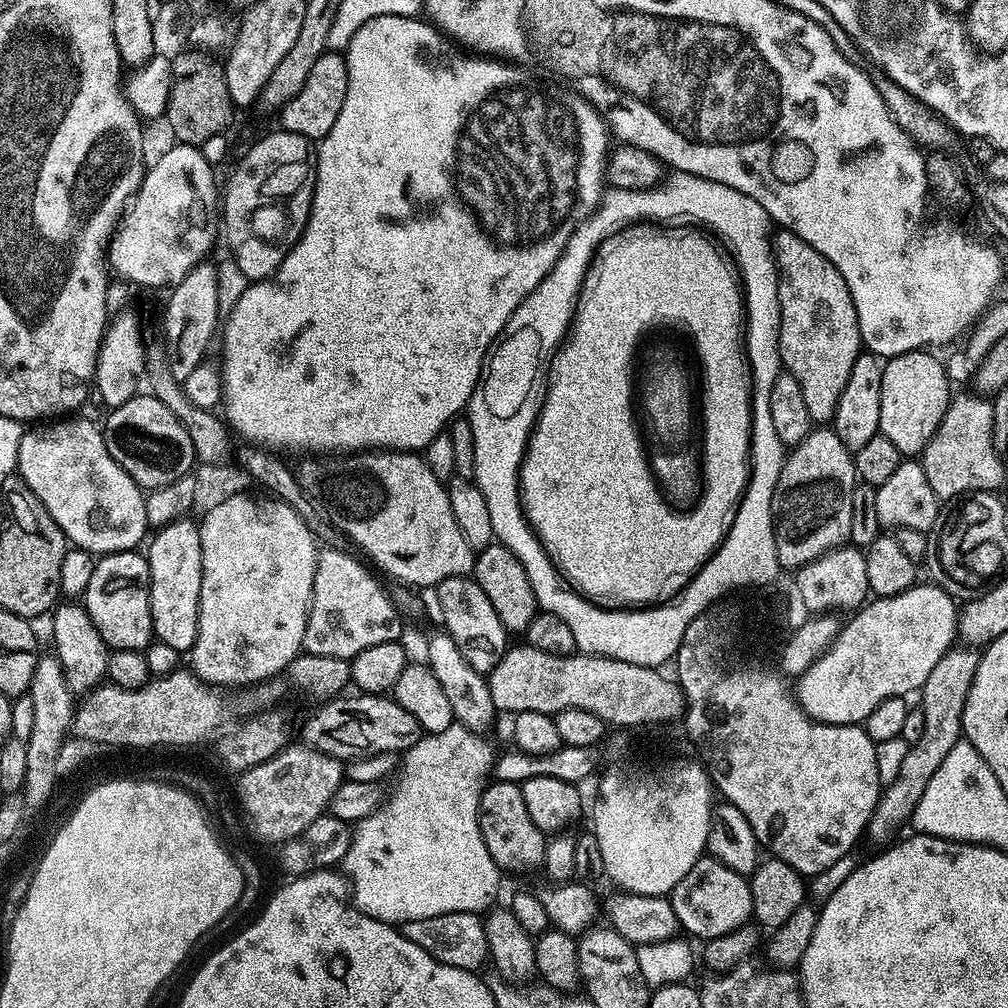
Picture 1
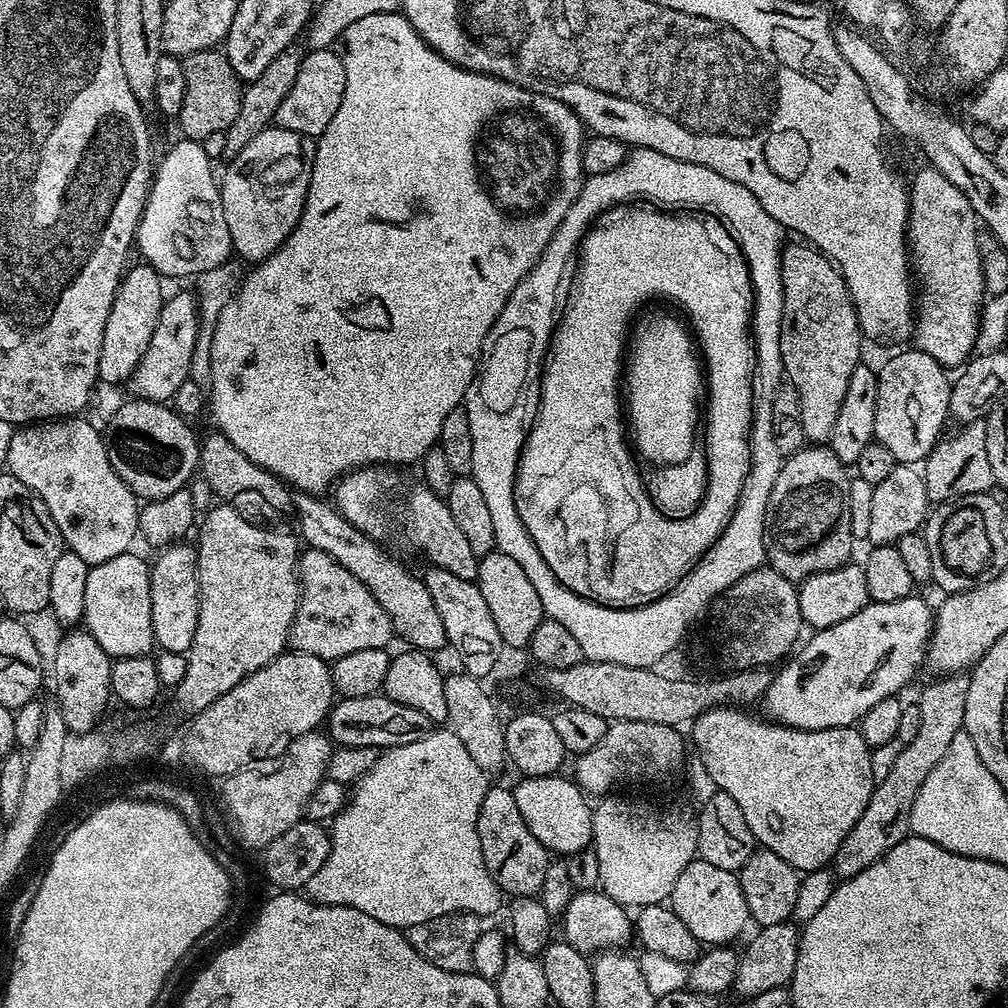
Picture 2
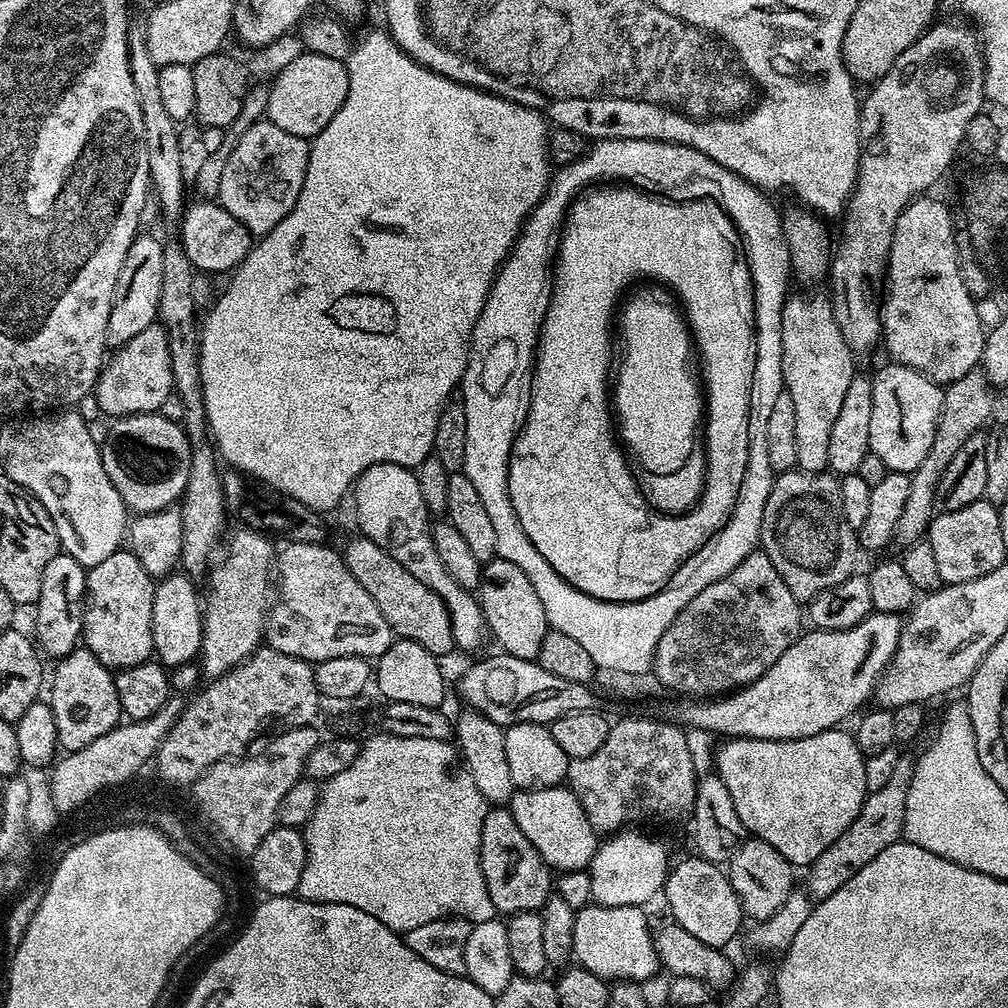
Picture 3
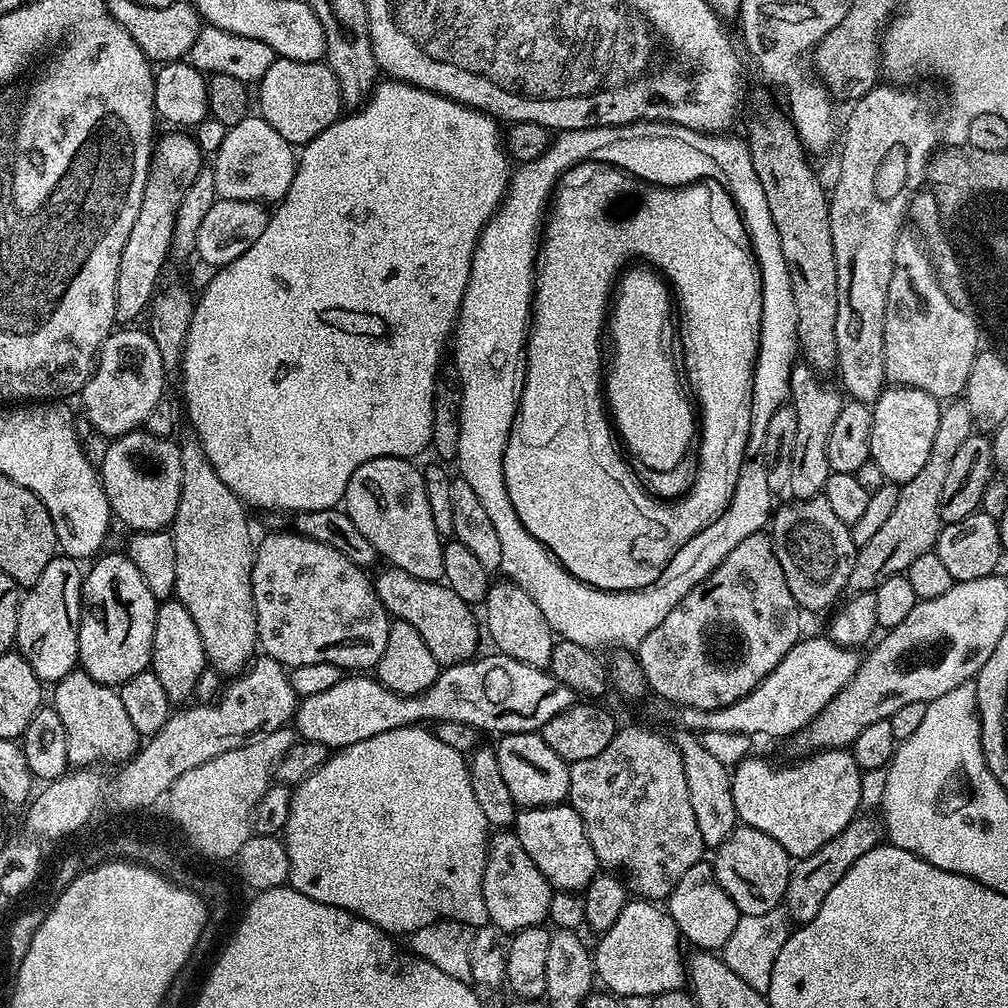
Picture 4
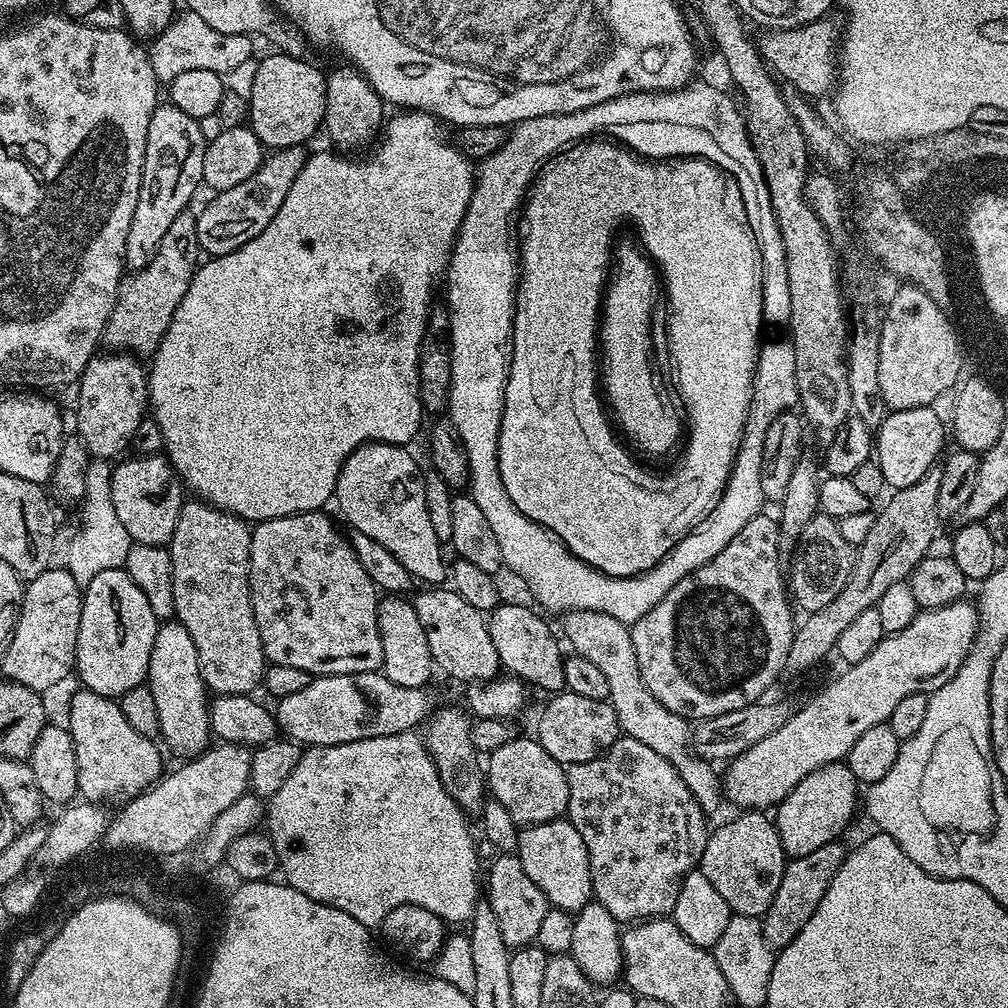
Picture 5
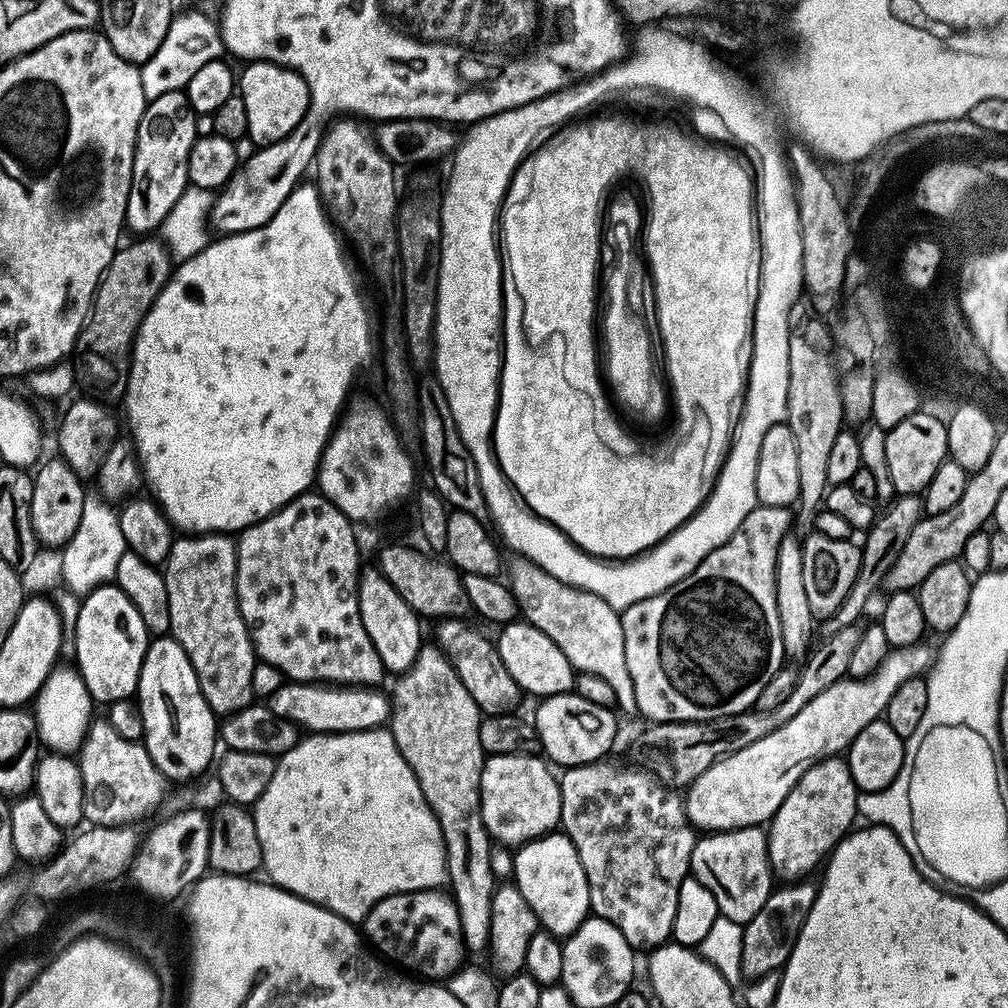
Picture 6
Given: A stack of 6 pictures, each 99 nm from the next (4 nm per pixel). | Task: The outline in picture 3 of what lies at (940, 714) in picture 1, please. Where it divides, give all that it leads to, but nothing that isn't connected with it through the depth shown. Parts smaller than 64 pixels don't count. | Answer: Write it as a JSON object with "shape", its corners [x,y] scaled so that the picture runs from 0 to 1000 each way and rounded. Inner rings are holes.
{"shape":[[[893,754],[885,762],[885,767],[881,770],[881,778],[877,778],[873,783],[862,785],[861,791],[857,794],[855,804],[847,815],[835,826],[807,857],[801,858],[802,878],[800,884],[807,894],[813,895],[823,891],[827,883],[831,883],[846,869],[859,855],[867,855],[879,839],[890,836],[897,828],[897,813],[899,812],[899,784],[901,777],[905,775],[906,755]]]}

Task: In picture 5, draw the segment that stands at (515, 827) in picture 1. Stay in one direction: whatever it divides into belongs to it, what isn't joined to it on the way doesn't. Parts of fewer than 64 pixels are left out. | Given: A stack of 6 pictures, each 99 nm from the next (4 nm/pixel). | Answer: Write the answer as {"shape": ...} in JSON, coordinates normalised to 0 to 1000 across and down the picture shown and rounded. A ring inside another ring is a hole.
{"shape":[[[496,847],[493,853],[482,861],[482,895],[490,903],[490,911],[494,911],[494,919],[498,923],[498,935],[502,935],[505,942],[523,940],[529,936],[542,912],[546,900],[542,887],[530,875],[526,875],[522,863],[518,863],[515,848]]]}

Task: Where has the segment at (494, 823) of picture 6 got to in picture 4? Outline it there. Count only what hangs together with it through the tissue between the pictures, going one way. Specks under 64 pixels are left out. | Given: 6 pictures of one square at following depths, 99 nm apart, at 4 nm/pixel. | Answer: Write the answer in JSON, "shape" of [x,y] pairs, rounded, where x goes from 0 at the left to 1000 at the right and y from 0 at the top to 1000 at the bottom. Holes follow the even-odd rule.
{"shape":[[[505,726],[495,731],[496,738],[491,739],[494,761],[498,764],[498,773],[502,775],[502,781],[506,784],[506,792],[516,802],[537,802],[547,798],[559,798],[563,795],[565,784],[564,755],[558,753],[546,740],[542,740],[539,729],[536,726]]]}

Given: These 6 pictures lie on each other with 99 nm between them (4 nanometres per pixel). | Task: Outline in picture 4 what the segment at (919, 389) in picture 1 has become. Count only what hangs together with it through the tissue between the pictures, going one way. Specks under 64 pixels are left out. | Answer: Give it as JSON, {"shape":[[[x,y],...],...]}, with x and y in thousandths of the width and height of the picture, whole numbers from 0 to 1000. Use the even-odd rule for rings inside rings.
{"shape":[[[892,383],[878,384],[869,400],[864,402],[863,454],[875,465],[878,477],[890,482],[898,480],[919,462],[923,442],[927,442],[927,431],[931,428],[934,404],[934,398],[919,391],[919,387]]]}

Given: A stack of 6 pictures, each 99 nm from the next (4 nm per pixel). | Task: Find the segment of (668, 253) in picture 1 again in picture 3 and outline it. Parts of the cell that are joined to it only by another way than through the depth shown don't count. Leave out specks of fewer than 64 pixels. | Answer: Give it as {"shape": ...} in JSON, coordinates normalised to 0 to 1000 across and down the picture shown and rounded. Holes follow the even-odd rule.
{"shape":[[[587,185],[576,189],[565,203],[565,209],[558,223],[558,233],[554,239],[554,249],[550,255],[550,277],[548,280],[548,296],[544,303],[544,311],[540,313],[540,318],[534,323],[534,340],[530,354],[530,368],[528,370],[528,398],[524,404],[524,414],[520,417],[520,423],[516,426],[516,432],[512,435],[512,440],[508,443],[508,453],[504,463],[504,481],[506,482],[506,495],[510,498],[510,506],[514,510],[514,518],[518,518],[518,526],[522,526],[522,534],[530,538],[542,558],[573,585],[577,585],[582,591],[591,592],[594,595],[606,595],[613,599],[624,599],[630,595],[640,595],[649,589],[656,587],[663,580],[663,575],[677,562],[685,550],[688,550],[694,543],[714,527],[715,522],[726,512],[728,502],[732,498],[732,486],[736,486],[736,474],[740,470],[740,458],[742,457],[742,404],[744,403],[744,383],[748,375],[748,359],[750,358],[750,331],[748,322],[750,319],[750,297],[746,294],[746,273],[742,267],[742,257],[739,256],[734,241],[734,231],[726,223],[726,218],[721,210],[709,200],[709,198],[669,198],[656,196],[651,192],[644,192],[630,185]],[[631,270],[647,270],[647,273],[659,274],[659,278],[667,278],[671,286],[675,286],[678,295],[686,306],[688,320],[691,333],[691,343],[694,354],[702,364],[702,376],[706,387],[706,416],[705,416],[705,445],[700,450],[700,471],[698,474],[698,487],[694,489],[694,495],[689,504],[678,510],[660,510],[639,497],[635,486],[623,486],[625,474],[621,474],[621,466],[617,466],[617,457],[621,455],[614,439],[608,444],[595,444],[595,433],[599,429],[587,429],[587,437],[579,433],[579,417],[571,417],[571,413],[583,413],[579,405],[591,405],[591,397],[599,401],[601,390],[599,385],[603,378],[599,374],[599,353],[602,353],[602,341],[599,341],[599,321],[603,318],[603,306],[607,306],[607,294],[615,290],[615,282],[623,278],[623,274],[631,273]]]}

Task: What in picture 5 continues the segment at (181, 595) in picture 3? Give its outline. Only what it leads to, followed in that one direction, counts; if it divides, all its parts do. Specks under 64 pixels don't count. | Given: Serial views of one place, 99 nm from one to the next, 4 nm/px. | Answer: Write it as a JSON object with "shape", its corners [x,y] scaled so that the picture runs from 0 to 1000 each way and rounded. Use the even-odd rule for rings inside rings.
{"shape":[[[174,613],[162,616],[155,624],[145,678],[149,688],[153,688],[153,697],[157,699],[159,730],[165,742],[167,737],[169,745],[183,750],[179,752],[197,750],[208,738],[208,688],[198,668],[192,633],[188,633],[188,625]]]}

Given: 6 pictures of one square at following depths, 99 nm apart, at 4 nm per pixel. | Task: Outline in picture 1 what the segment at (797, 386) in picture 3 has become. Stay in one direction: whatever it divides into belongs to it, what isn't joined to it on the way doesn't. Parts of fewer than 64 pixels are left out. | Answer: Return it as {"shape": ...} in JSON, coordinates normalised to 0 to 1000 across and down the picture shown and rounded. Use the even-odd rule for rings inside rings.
{"shape":[[[771,229],[765,235],[766,254],[770,258],[772,272],[772,304],[774,305],[774,360],[777,368],[788,371],[792,375],[792,383],[796,386],[800,407],[804,408],[807,420],[822,420],[829,412],[830,395],[839,383],[839,375],[847,365],[847,359],[854,351],[855,338],[851,312],[847,308],[847,300],[843,296],[843,288],[831,272],[831,268],[808,244],[796,240],[792,232]]]}

